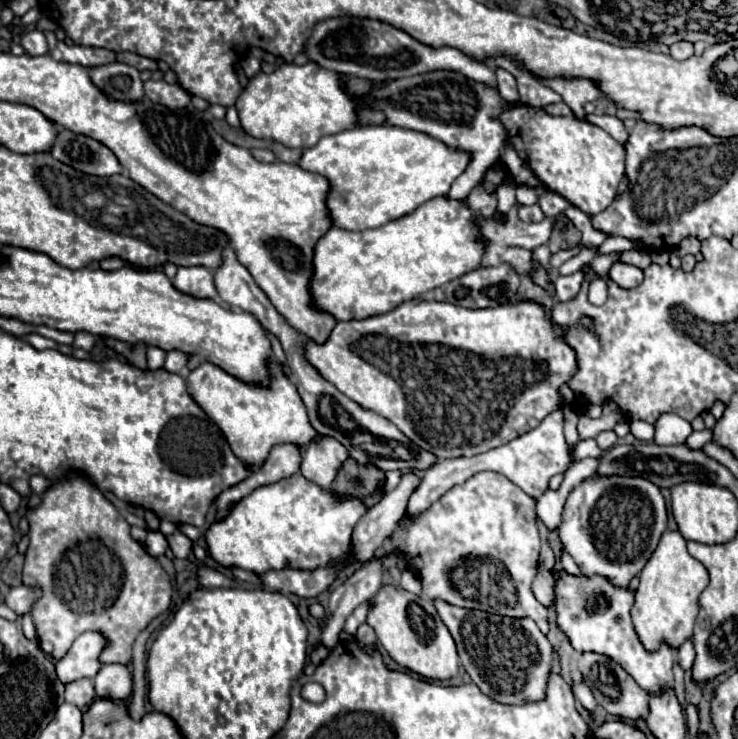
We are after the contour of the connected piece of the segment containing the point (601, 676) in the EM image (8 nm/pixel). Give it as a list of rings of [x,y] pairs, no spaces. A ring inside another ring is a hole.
[[[594,652],[582,654],[578,668],[584,676],[584,682],[592,688],[596,702],[602,704],[610,714],[620,716],[620,718],[630,718],[630,720],[636,720],[636,718],[648,714],[648,692],[644,688],[640,688],[636,684],[636,680],[608,656],[594,654]]]

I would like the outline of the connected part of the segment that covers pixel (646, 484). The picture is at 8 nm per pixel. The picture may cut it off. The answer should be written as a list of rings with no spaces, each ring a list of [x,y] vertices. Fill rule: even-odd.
[[[590,476],[570,492],[558,534],[582,574],[600,574],[626,588],[656,550],[666,522],[666,502],[654,482],[642,476]]]

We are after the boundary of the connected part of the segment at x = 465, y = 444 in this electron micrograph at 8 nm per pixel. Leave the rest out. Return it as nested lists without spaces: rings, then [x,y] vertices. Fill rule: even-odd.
[[[414,298],[410,302],[400,304],[398,308],[390,310],[390,312],[386,312],[386,314],[370,316],[370,318],[364,318],[364,320],[336,322],[336,326],[332,328],[332,332],[330,332],[330,336],[324,344],[318,344],[318,342],[310,340],[308,336],[304,336],[304,356],[318,370],[318,374],[322,374],[330,384],[334,384],[344,396],[350,396],[350,400],[354,400],[362,408],[372,410],[372,412],[380,414],[382,418],[390,420],[418,448],[428,450],[438,458],[456,458],[456,456],[482,454],[482,452],[488,452],[488,450],[498,448],[502,444],[508,444],[510,440],[534,430],[550,412],[556,412],[558,408],[562,408],[564,398],[560,394],[560,388],[570,382],[570,376],[574,376],[574,372],[578,372],[576,352],[574,352],[574,348],[570,348],[570,344],[566,344],[566,340],[562,340],[562,336],[566,336],[566,332],[562,332],[562,328],[558,328],[558,324],[554,324],[554,320],[550,320],[550,312],[546,312],[546,308],[538,302],[534,302],[534,300],[520,300],[516,304],[502,304],[502,308],[470,310],[470,308],[454,306],[450,302]],[[432,344],[442,346],[442,350],[424,350]],[[410,376],[412,376],[414,388],[412,388],[412,394],[406,396],[404,380],[410,378]]]

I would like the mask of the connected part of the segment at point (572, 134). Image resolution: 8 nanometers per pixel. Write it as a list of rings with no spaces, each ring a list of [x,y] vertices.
[[[524,104],[504,112],[502,122],[508,128],[508,144],[548,190],[558,192],[588,216],[604,212],[614,202],[618,182],[624,176],[624,146],[608,132],[590,122],[550,116],[542,108]]]

